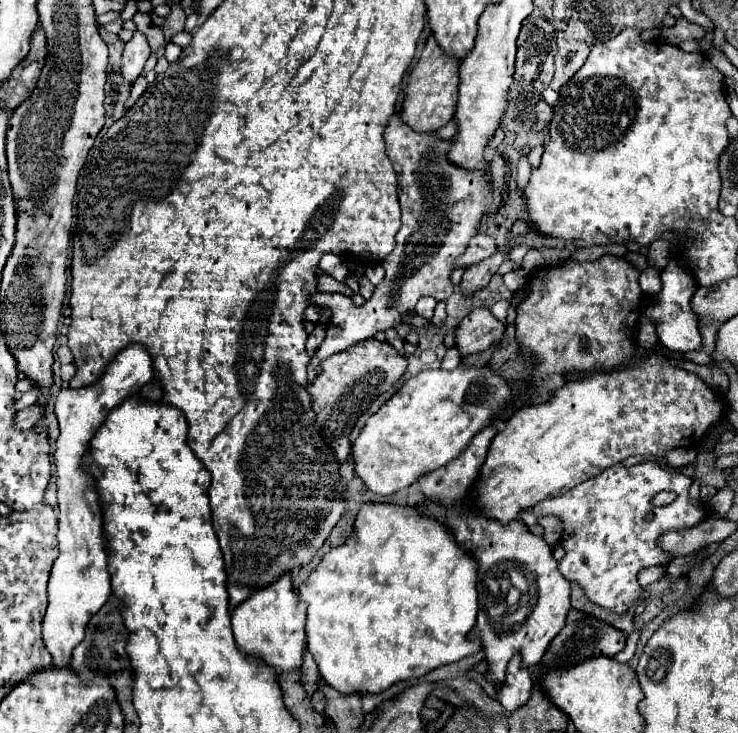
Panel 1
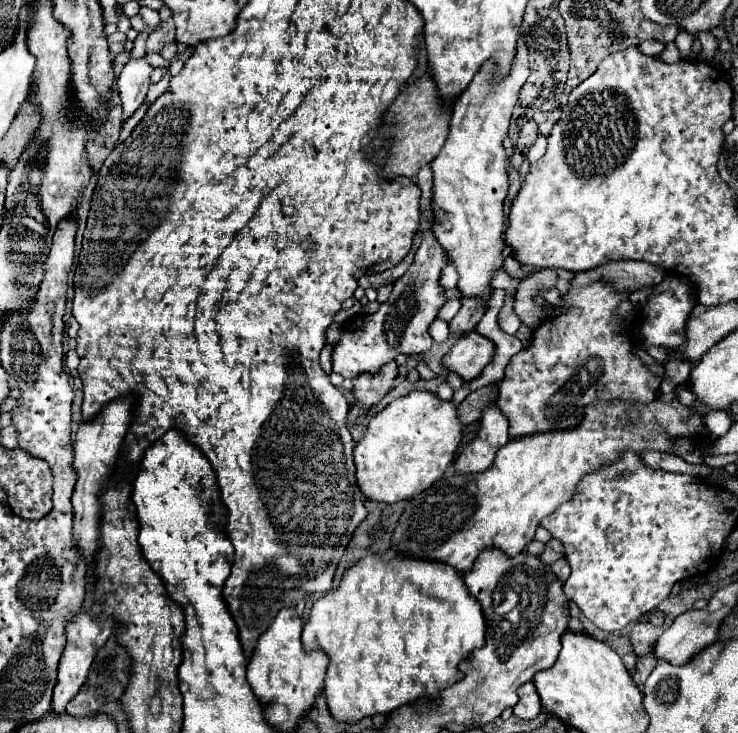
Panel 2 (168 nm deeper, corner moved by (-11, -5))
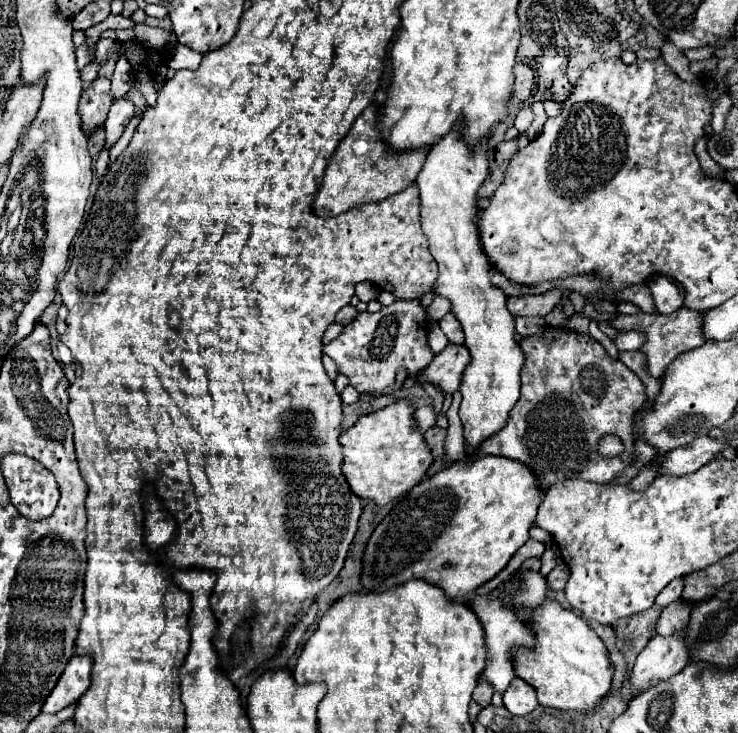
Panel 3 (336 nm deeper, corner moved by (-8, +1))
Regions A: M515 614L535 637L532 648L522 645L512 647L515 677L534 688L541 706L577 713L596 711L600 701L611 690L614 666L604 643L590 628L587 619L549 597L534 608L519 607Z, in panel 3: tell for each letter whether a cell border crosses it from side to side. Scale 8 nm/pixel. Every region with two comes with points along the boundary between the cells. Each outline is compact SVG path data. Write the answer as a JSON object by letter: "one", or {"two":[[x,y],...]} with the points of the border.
{"A":"one"}

